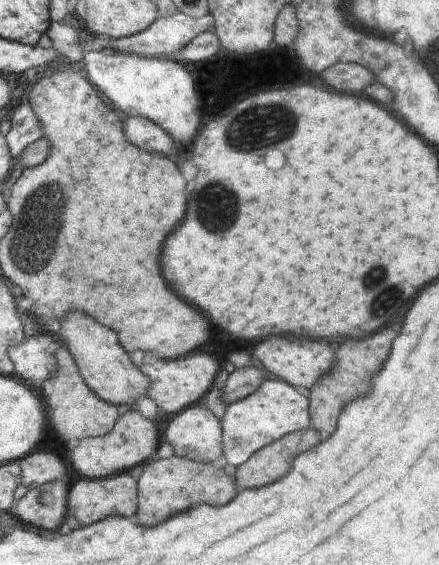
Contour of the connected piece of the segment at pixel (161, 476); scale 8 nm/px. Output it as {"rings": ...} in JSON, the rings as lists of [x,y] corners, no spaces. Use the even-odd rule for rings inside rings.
{"rings":[[[173,455],[171,458],[145,463],[137,481],[140,482],[140,514],[131,521],[139,523],[140,526],[158,526],[174,514],[188,512],[199,504],[224,506],[236,496],[233,476],[228,476],[222,468],[217,468],[216,464],[196,462],[196,459],[183,456]]]}

